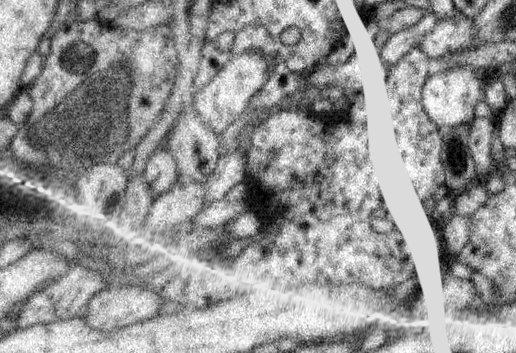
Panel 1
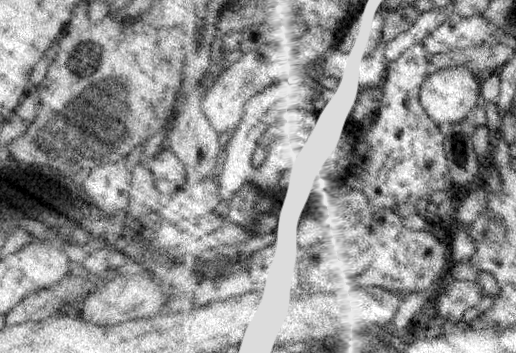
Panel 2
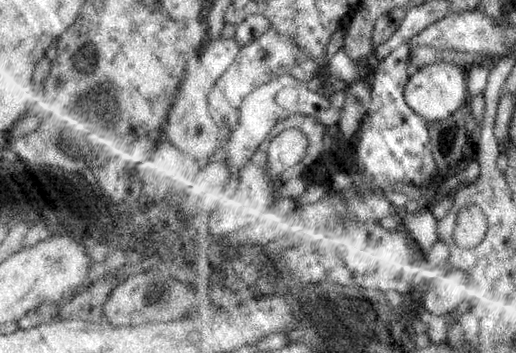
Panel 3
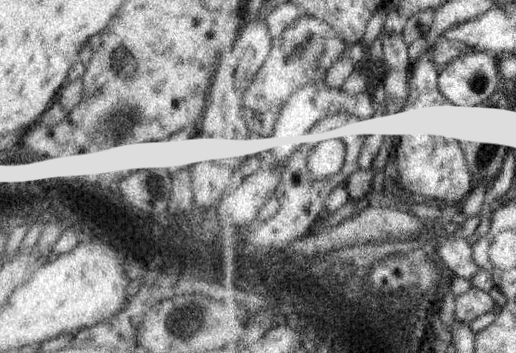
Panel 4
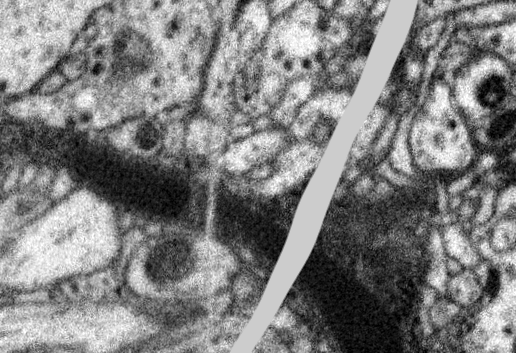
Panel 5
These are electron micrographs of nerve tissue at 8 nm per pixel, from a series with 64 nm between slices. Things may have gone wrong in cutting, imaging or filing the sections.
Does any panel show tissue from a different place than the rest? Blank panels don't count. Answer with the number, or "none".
none

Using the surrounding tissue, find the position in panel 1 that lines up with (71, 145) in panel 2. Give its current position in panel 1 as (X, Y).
(64, 143)

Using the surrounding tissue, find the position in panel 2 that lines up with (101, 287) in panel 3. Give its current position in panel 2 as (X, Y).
(86, 286)

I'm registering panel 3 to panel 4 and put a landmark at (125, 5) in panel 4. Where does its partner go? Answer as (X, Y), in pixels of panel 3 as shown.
(91, 8)

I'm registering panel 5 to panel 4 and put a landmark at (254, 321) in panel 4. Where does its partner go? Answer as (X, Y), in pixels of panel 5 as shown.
(233, 269)

